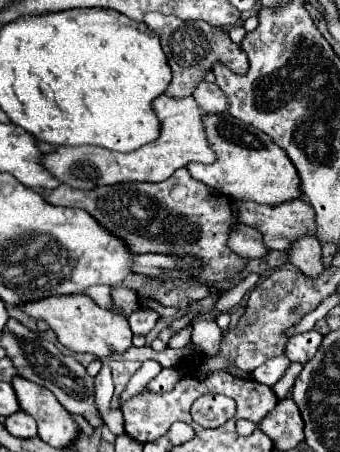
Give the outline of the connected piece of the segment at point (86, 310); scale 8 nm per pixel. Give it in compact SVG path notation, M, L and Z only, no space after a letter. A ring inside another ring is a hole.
M71 294L71 296L49 296L43 300L33 300L19 306L27 316L35 320L43 320L55 332L57 340L75 352L89 352L97 358L107 358L111 352L123 352L131 346L133 332L125 316L111 314L95 304L93 298L87 294Z

